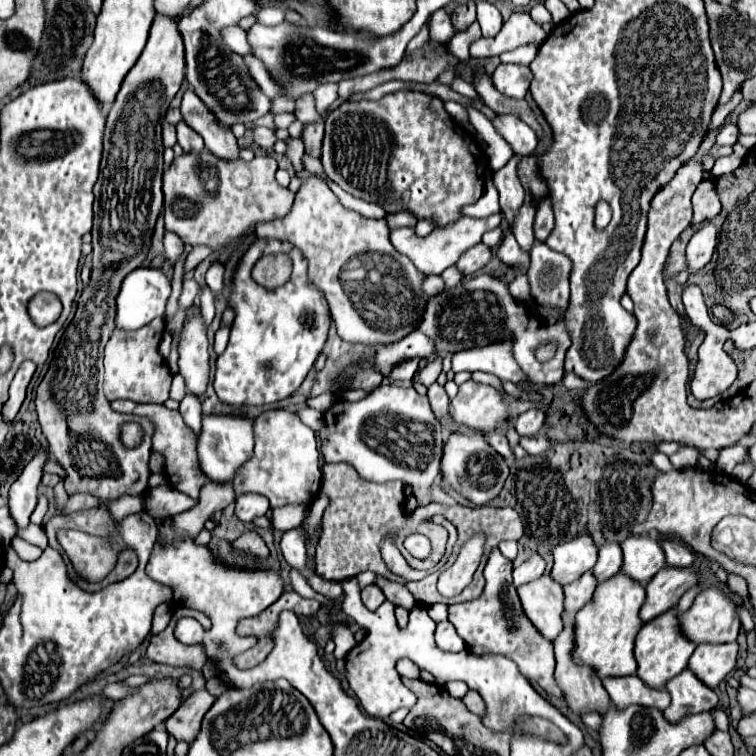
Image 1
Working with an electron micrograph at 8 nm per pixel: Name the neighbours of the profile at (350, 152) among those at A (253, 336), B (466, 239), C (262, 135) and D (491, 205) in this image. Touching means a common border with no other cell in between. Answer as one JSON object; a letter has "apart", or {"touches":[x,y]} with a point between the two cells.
{"A":"apart","B":{"touches":[448,223]},"C":"apart","D":{"touches":[478,198]}}

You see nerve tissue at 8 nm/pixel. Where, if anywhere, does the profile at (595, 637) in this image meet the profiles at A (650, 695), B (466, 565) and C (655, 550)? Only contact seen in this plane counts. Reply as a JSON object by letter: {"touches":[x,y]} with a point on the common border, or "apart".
{"A":{"touches":[618,676]},"B":"apart","C":{"touches":[631,579]}}

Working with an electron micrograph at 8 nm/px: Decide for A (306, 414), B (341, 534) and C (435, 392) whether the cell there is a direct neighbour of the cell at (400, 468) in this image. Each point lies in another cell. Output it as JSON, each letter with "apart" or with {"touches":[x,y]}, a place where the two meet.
{"A":{"touches":[323,423]},"B":{"touches":[363,477]},"C":{"touches":[431,408]}}

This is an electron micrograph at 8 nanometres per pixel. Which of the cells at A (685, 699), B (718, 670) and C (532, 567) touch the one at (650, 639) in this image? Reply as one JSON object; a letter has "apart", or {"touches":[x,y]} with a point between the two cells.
{"A":{"touches":[673,677]},"B":{"touches":[690,657]},"C":"apart"}

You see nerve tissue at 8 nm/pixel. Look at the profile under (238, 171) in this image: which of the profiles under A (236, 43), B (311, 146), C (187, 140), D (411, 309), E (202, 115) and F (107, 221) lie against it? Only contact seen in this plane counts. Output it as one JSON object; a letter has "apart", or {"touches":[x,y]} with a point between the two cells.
{"A":"apart","B":"apart","C":{"touches":[194,151]},"D":{"touches":[276,217]},"E":{"touches":[219,156]},"F":{"touches":[161,188]}}

